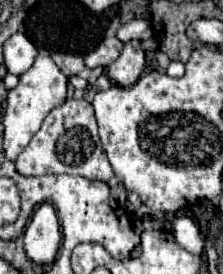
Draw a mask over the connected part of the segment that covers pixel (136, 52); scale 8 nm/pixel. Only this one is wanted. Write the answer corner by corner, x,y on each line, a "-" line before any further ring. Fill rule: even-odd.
128,41
120,53
120,57
108,67
108,77
112,83
130,87
142,75
146,67
146,55
140,47
140,41

